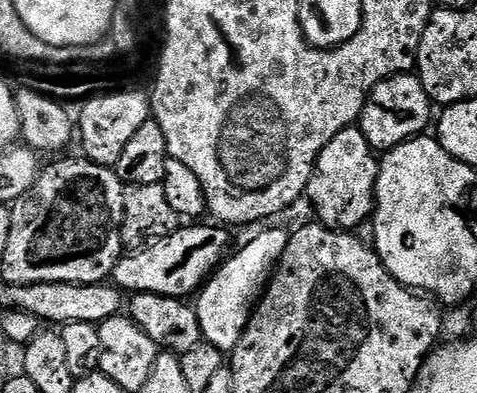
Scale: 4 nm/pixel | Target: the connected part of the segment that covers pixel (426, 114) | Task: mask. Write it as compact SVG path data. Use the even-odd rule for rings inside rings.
M415 73L396 74L377 84L368 95L366 104L360 113L359 127L377 152L387 152L398 144L409 142L412 138L421 137L424 130L433 121L434 103L428 97L426 88L422 88L419 77Z

